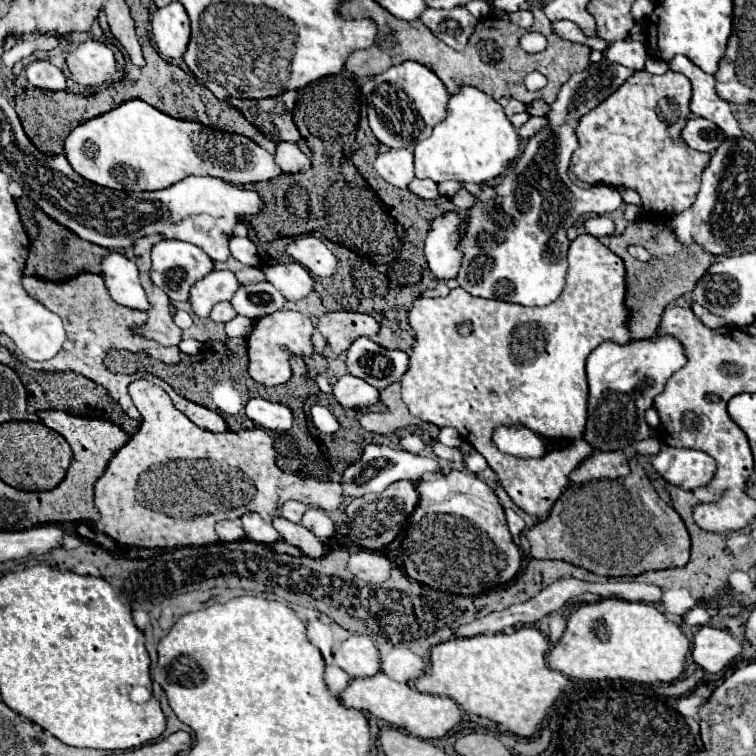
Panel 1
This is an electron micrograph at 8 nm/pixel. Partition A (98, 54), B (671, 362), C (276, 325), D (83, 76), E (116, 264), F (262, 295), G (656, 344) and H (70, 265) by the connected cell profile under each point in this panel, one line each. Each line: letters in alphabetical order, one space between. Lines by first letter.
A D
B G
C
E
F
H

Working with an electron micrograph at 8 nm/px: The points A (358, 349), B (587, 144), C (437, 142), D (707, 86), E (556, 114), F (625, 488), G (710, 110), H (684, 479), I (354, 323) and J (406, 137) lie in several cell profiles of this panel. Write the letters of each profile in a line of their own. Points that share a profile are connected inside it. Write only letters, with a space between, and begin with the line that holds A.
A
B
C
D G
E
F
H
I
J

